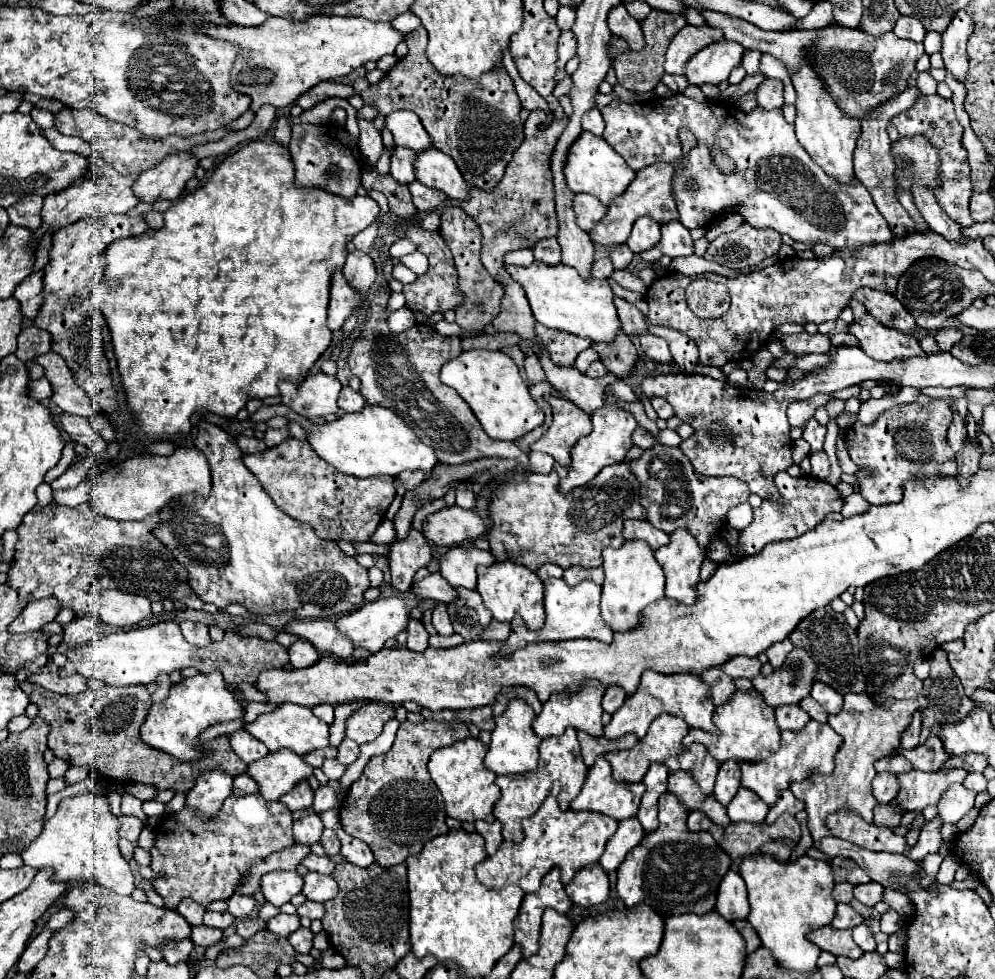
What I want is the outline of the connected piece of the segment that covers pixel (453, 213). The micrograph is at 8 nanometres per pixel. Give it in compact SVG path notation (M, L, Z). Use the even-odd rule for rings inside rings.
M449 204L445 208L445 212L441 214L441 228L439 228L439 232L445 238L445 242L449 244L451 252L453 252L455 268L459 272L459 288L463 292L463 300L465 302L455 310L455 314L457 314L455 322L463 330L461 338L467 338L467 336L473 334L473 330L485 330L485 326L489 326L493 322L493 318L499 314L499 304L501 304L501 298L503 298L503 286L497 284L489 276L489 272L483 268L483 264L479 260L481 232L479 232L479 226L475 224L475 220L471 216L467 216L461 208Z

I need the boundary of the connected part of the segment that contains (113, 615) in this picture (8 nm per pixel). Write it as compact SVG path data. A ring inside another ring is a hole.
M103 590L99 598L99 618L105 624L125 628L137 626L151 616L151 602L145 596L121 590Z

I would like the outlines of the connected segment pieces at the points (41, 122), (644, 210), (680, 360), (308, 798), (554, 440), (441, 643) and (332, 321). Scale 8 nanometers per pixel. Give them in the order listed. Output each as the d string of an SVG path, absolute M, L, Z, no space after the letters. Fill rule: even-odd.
M33 108L33 110L31 110L31 118L35 120L35 124L37 124L39 128L51 128L51 126L53 126L53 114L47 112L47 110Z
M661 162L639 170L637 176L635 176L635 180L631 182L631 188L627 188L627 192L623 192L623 196L617 196L607 206L607 214L603 216L603 220L599 220L599 224L595 224L595 228L591 232L587 232L591 236L591 242L599 244L599 246L625 244L627 238L629 238L629 234L631 234L633 222L639 216L655 218L659 224L677 220L679 212L677 212L677 206L675 206L675 200L673 200L673 194L671 194L673 172L675 172L675 168L671 164L661 164Z
M647 320L647 326L649 326L649 332L655 334L655 336L661 336L663 340L667 340L669 344L669 350L673 354L673 360L677 362L677 366L681 368L681 372L685 374L691 374L693 368L697 366L697 346L691 338L687 338L685 334L677 332L677 330L671 330L671 328L663 328L663 326L655 326Z
M307 780L299 782L291 792L287 792L281 802L289 808L289 810L303 810L303 808L311 808L313 806L313 790L309 786Z
M545 394L545 400L551 404L553 424L535 444L531 444L531 450L547 452L555 458L555 462L569 468L571 448L579 442L579 438L591 432L591 416L567 398Z
M435 634L435 636L429 638L429 644L431 646L437 646L437 648L453 648L453 646L463 644L463 642L465 640L459 634L453 634L453 636L439 636L439 634Z
M343 272L333 274L333 284L331 284L331 300L329 300L329 318L327 324L333 332L337 332L345 320L359 310L365 304L365 300L347 284L343 278Z

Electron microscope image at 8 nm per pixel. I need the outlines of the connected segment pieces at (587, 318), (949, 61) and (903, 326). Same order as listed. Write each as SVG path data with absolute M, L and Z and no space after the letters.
M533 262L531 266L505 266L515 282L519 282L527 294L533 316L539 324L563 330L593 342L613 342L615 334L621 330L621 322L613 304L613 290L607 280L583 280L575 268L565 264L547 266L543 262Z
M959 12L955 20L951 20L949 28L943 34L943 50L941 56L945 60L945 70L953 74L955 80L965 82L967 78L967 54L965 54L965 42L973 32L973 20L965 14Z
M861 288L855 292L855 300L863 302L867 312L875 316L883 326L895 328L903 334L913 334L915 330L915 318L903 308L903 304L887 292Z

